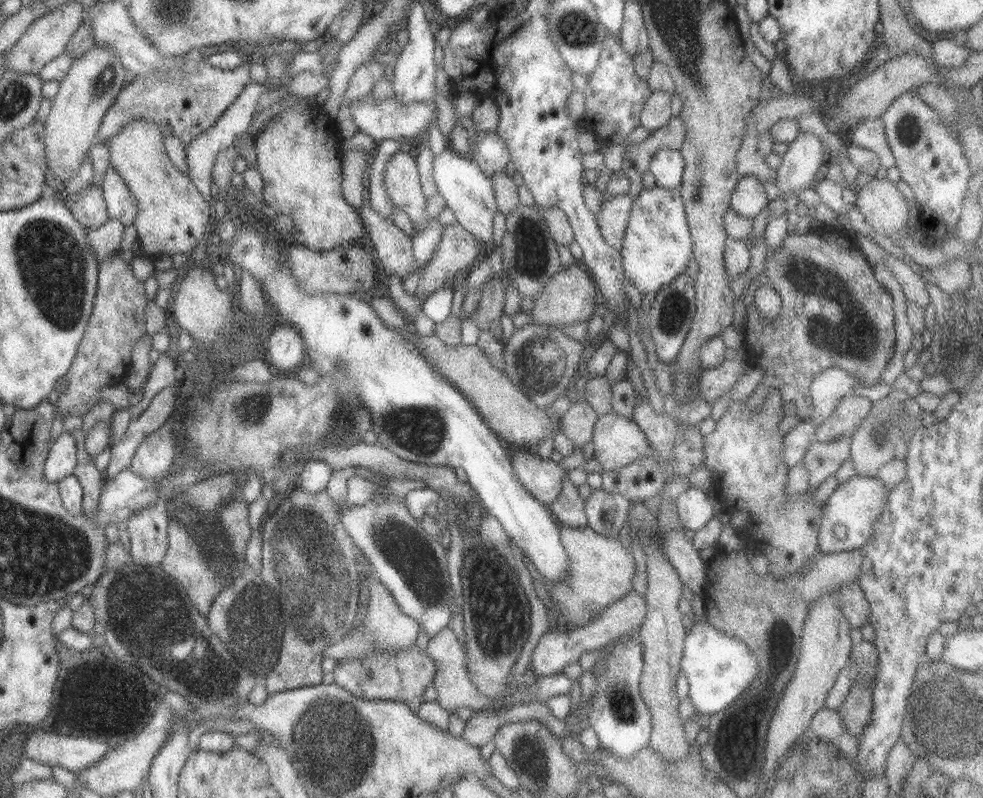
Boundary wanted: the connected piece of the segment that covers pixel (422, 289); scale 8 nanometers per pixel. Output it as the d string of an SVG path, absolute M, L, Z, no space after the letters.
M459 224L446 226L441 231L440 241L423 266L416 286L414 295L417 297L419 310L420 304L434 290L449 284L455 273L468 271L476 264L475 254L479 252L480 246L483 247L483 244L479 244Z

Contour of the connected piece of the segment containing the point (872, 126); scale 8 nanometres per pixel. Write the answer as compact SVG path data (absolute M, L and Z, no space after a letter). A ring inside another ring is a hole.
M862 119L850 131L848 142L877 155L881 168L894 166L893 155L887 146L881 119Z

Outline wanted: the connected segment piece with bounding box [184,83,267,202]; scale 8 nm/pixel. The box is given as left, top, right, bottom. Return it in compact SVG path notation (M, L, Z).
M247 83L244 89L235 97L235 100L224 110L223 115L213 123L211 129L203 132L195 140L191 141L184 147L185 162L187 172L184 174L189 177L189 180L195 185L199 191L201 198L205 202L209 202L211 192L209 191L209 182L211 174L211 165L213 164L215 155L221 150L232 146L235 138L247 132L248 124L251 121L252 112L256 106L256 100L262 92L267 91L262 83Z

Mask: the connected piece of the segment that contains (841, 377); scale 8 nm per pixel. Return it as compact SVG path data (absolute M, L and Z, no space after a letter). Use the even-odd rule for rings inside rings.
M829 367L822 370L808 386L810 414L808 419L816 429L848 394L857 394L860 382L840 368Z

